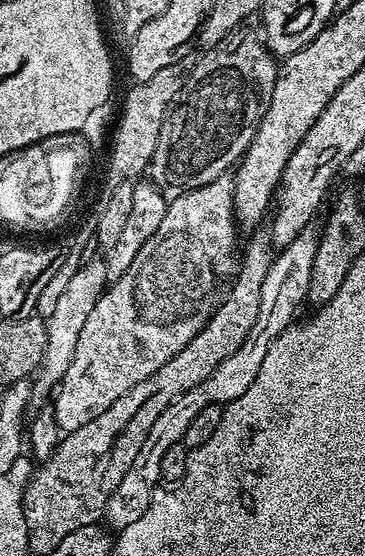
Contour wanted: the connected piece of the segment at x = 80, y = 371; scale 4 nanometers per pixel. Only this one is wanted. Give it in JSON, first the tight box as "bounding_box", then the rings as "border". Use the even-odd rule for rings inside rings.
{"bounding_box":[53,174,237,432],"border":[[[226,174],[209,185],[176,194],[170,200],[157,233],[141,245],[141,253],[133,257],[133,265],[129,265],[129,269],[103,292],[97,305],[93,305],[93,313],[85,320],[81,337],[77,337],[73,362],[65,369],[65,377],[53,392],[53,410],[60,432],[76,431],[81,425],[89,425],[93,417],[101,417],[117,397],[125,397],[133,385],[141,385],[145,377],[153,377],[165,361],[177,357],[177,353],[181,353],[181,349],[207,326],[211,312],[217,306],[215,290],[219,287],[219,279],[230,280],[237,270],[234,184],[234,178]]]}

